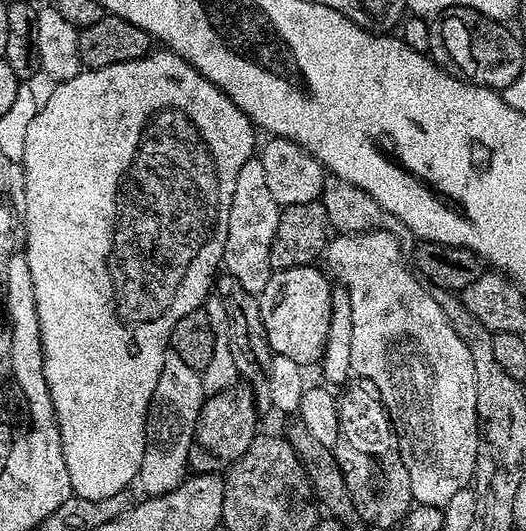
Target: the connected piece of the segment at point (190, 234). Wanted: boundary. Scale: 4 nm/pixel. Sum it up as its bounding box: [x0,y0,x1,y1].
[20,48,259,503]

